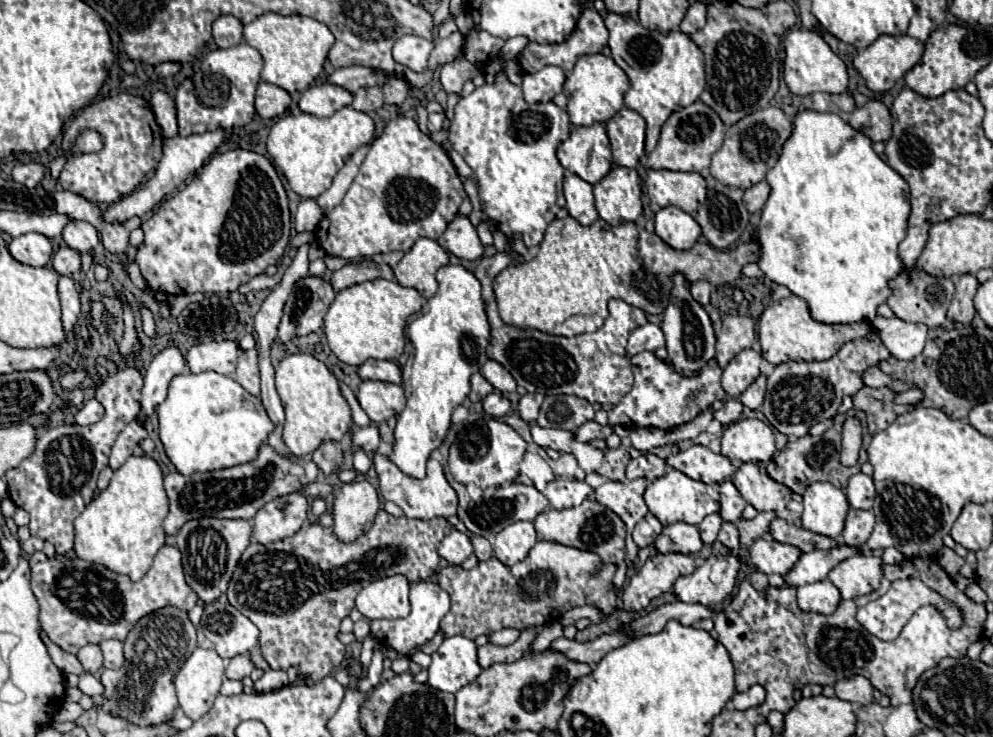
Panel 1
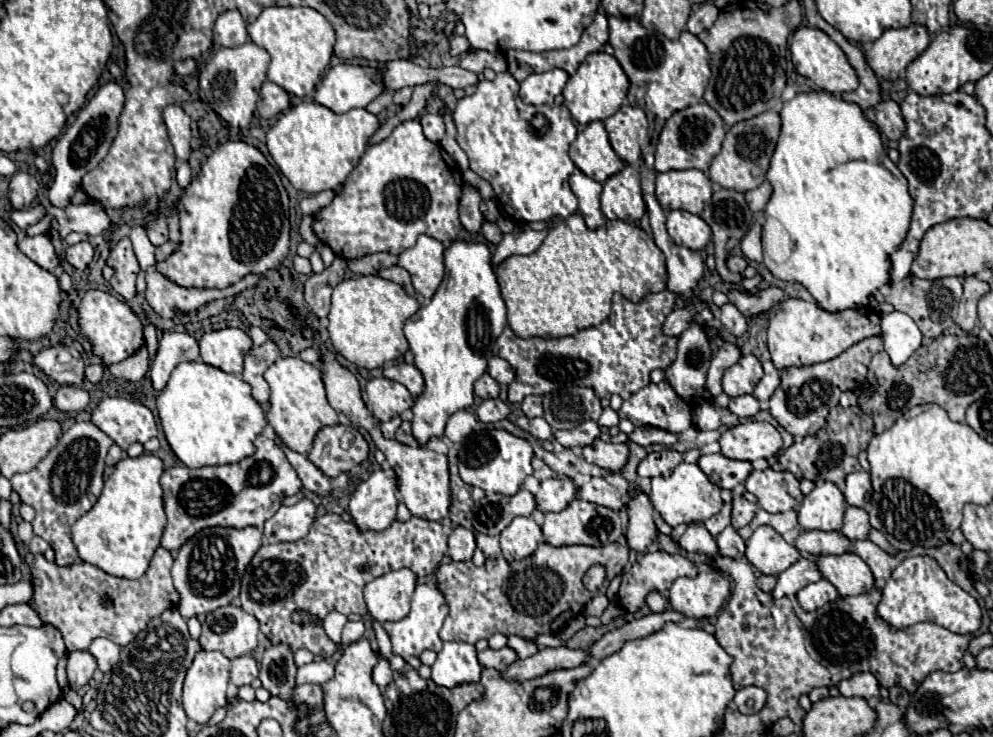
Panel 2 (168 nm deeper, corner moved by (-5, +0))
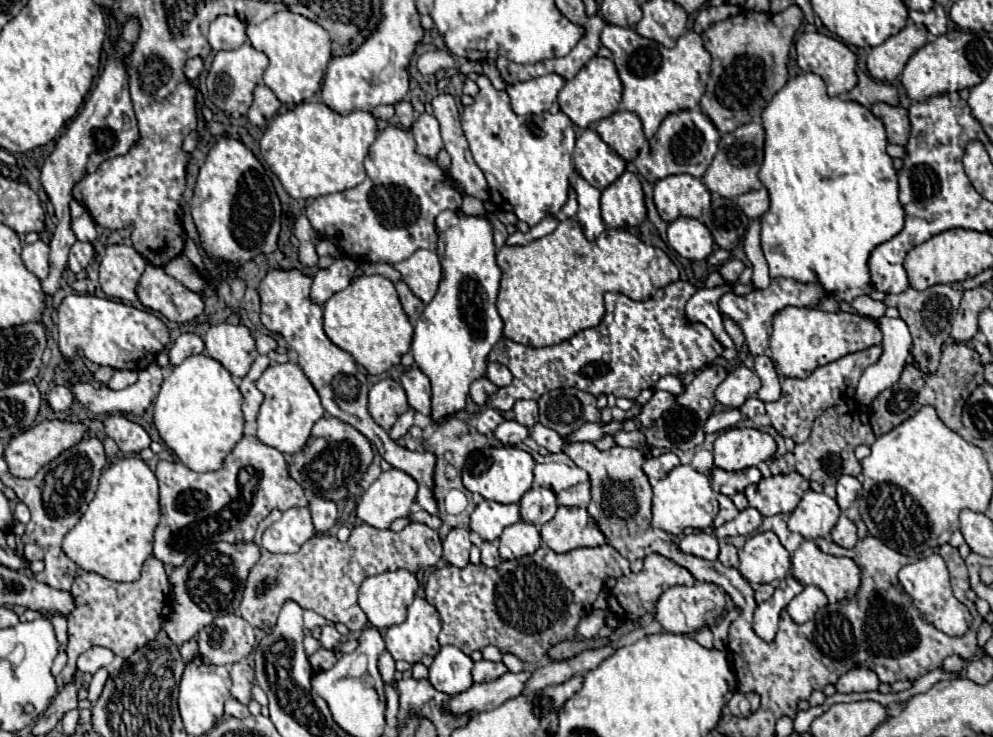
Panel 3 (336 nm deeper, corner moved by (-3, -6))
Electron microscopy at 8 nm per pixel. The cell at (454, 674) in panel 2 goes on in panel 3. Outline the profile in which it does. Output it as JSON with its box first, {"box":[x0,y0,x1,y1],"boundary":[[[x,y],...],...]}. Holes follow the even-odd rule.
{"box":[430,646,474,696],"boundary":[[[442,646],[430,666],[430,684],[450,696],[468,690],[474,682],[470,676],[472,660],[456,646]]]}

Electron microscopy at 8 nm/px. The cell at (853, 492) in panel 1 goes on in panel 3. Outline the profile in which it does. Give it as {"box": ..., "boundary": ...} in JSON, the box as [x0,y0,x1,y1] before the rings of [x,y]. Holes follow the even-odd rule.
{"box":[836,476,862,510],"boundary":[[[842,476],[836,482],[836,502],[842,510],[846,510],[856,496],[862,492],[862,484],[854,476]]]}

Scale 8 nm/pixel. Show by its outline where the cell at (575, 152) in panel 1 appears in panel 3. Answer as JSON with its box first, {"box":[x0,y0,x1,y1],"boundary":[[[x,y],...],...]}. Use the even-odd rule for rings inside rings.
{"box":[572,128,626,190],"boundary":[[[590,128],[576,140],[572,158],[578,174],[598,190],[610,186],[626,168],[626,162]]]}

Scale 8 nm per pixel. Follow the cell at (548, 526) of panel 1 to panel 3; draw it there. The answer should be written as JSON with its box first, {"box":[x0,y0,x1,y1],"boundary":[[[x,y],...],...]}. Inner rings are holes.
{"box":[540,506,606,552],"boundary":[[[560,506],[550,522],[540,530],[542,544],[554,552],[568,552],[580,546],[602,546],[606,544],[604,534],[598,530],[586,508]]]}

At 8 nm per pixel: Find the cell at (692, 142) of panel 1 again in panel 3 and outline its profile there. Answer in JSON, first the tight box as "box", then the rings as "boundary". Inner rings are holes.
{"box":[634,110,720,184],"boundary":[[[694,110],[674,112],[664,118],[654,138],[648,140],[648,154],[644,154],[644,148],[642,148],[634,164],[638,172],[652,184],[670,174],[690,174],[694,178],[702,178],[712,158],[718,152],[718,140],[720,140],[720,134],[716,126],[702,112],[694,112]]]}

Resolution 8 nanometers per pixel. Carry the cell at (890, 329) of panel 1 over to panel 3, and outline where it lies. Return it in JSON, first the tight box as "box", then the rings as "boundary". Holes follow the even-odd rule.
{"box":[856,316,912,406],"boundary":[[[882,316],[878,320],[878,326],[884,334],[882,350],[884,350],[884,342],[886,342],[886,352],[874,366],[866,368],[866,372],[862,374],[858,388],[856,388],[856,400],[866,406],[872,404],[872,400],[882,390],[890,388],[900,378],[900,372],[904,370],[904,366],[908,362],[910,346],[912,346],[910,330],[902,318]]]}

